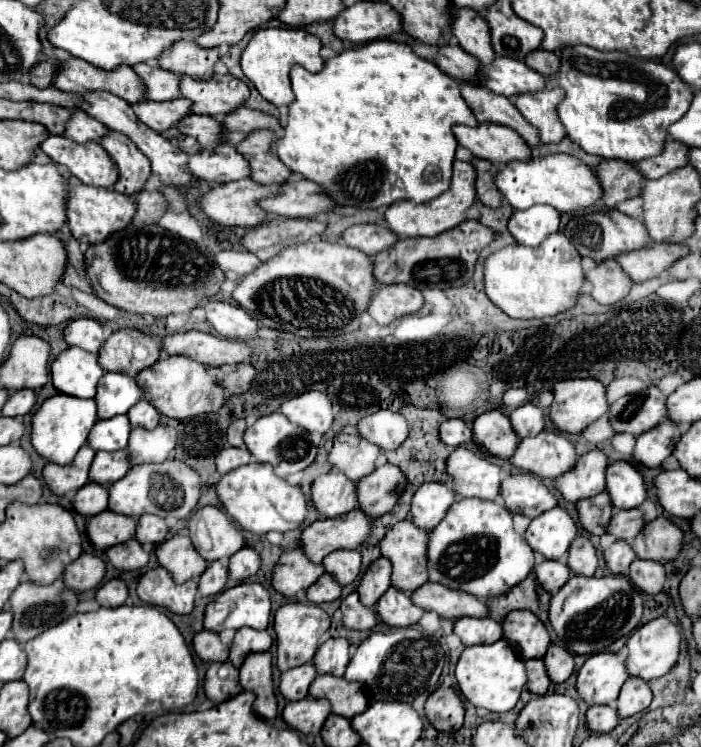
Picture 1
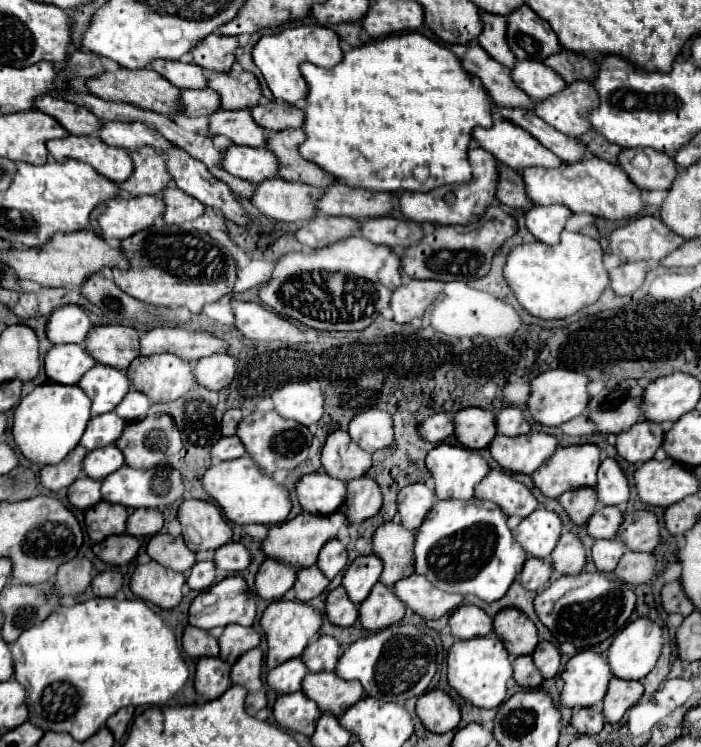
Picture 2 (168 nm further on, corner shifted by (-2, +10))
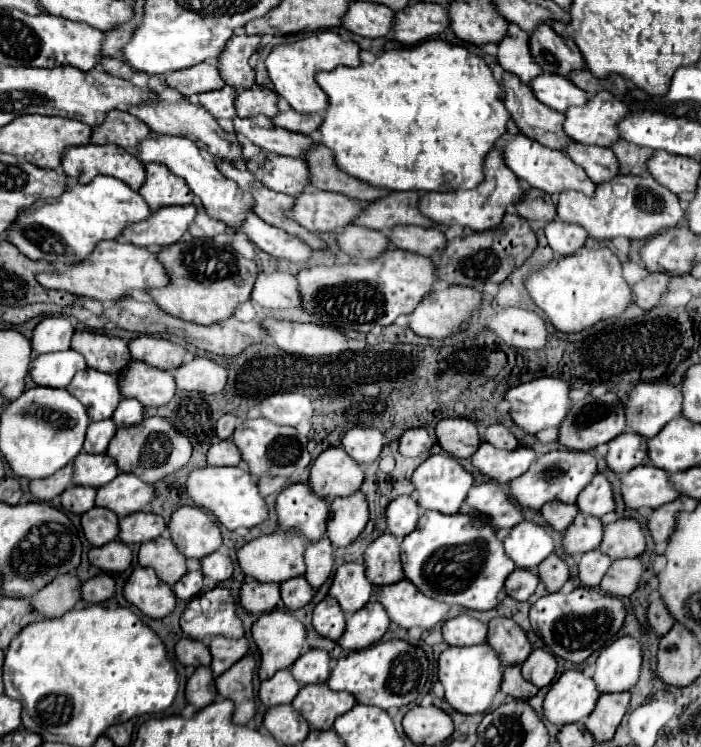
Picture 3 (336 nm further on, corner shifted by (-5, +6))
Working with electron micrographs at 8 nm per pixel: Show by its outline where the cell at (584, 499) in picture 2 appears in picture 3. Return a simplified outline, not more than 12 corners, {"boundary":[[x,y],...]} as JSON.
{"boundary":[[549,502],[543,518],[565,532],[579,514],[577,504]]}

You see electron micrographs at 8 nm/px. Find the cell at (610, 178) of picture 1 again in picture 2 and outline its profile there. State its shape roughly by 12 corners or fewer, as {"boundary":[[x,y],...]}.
{"boundary":[[626,148],[620,168],[644,190],[668,190],[678,166],[666,152]]}

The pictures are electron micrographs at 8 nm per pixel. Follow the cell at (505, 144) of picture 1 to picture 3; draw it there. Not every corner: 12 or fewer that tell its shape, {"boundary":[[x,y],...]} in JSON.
{"boundary":[[503,136],[505,164],[549,194],[595,184],[565,152]]}

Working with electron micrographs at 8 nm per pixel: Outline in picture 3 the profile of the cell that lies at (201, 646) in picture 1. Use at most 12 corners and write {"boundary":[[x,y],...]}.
{"boundary":[[193,638],[175,644],[175,656],[185,666],[209,666],[209,648]]}

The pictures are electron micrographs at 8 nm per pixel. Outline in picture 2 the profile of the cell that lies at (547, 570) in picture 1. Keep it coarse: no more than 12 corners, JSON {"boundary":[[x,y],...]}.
{"boundary":[[528,558],[518,574],[526,590],[542,590],[552,566],[540,558]]}

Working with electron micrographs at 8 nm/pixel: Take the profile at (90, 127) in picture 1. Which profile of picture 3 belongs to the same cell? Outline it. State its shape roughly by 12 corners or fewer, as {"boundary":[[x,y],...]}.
{"boundary":[[151,134],[131,152],[165,164],[209,216],[237,230],[253,200],[225,180],[197,144]]}

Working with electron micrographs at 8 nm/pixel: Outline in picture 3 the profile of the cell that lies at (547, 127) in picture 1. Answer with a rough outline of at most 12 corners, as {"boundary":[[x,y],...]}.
{"boundary":[[609,92],[565,112],[565,134],[611,146],[625,104]]}

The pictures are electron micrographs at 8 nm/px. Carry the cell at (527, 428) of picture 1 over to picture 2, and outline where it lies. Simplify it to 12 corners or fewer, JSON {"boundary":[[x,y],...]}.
{"boundary":[[508,406],[496,416],[496,430],[514,438],[530,432],[522,408]]}

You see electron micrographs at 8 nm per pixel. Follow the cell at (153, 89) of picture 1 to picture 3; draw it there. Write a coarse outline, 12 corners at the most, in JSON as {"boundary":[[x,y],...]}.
{"boundary":[[203,62],[169,72],[165,84],[191,94],[225,86],[217,66]]}

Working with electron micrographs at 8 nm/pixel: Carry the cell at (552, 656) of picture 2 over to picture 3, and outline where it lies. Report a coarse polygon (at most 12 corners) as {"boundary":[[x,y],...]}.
{"boundary":[[537,648],[521,664],[523,676],[539,688],[557,674],[551,652]]}

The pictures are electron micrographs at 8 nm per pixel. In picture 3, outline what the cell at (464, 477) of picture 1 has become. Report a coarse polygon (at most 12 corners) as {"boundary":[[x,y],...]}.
{"boundary":[[449,454],[429,456],[413,474],[423,510],[457,514],[475,484]]}

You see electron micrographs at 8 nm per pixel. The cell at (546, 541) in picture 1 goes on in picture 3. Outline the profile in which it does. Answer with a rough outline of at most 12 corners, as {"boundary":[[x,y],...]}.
{"boundary":[[533,520],[503,540],[519,568],[537,568],[553,550],[553,536]]}

